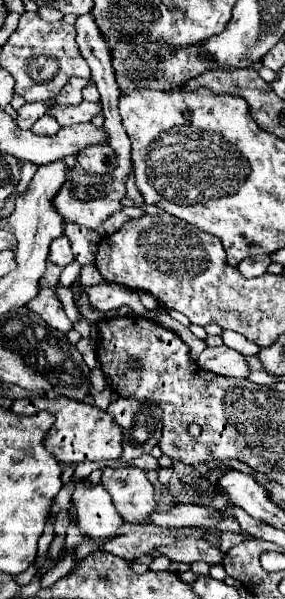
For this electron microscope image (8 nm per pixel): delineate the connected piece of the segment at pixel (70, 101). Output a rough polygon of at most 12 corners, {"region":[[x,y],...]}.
{"region":[[73,78],[65,84],[53,104],[75,106],[79,104],[81,90],[93,80]]}

